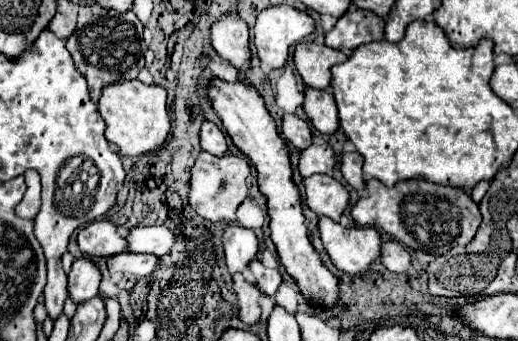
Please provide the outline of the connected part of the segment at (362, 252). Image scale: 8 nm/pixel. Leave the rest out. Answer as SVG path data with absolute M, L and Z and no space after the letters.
M319 217L319 235L333 265L345 273L367 273L379 259L381 235L373 227L343 227L333 219Z

